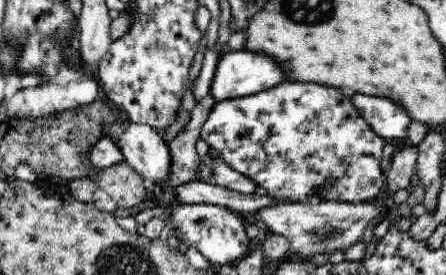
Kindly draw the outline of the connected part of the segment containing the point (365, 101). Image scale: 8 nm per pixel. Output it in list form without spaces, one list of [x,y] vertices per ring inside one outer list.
[[[354,93],[352,95],[352,103],[357,112],[365,119],[372,128],[372,131],[384,139],[404,139],[408,131],[408,125],[412,118],[401,104],[394,100],[374,95],[362,95],[362,93]]]

